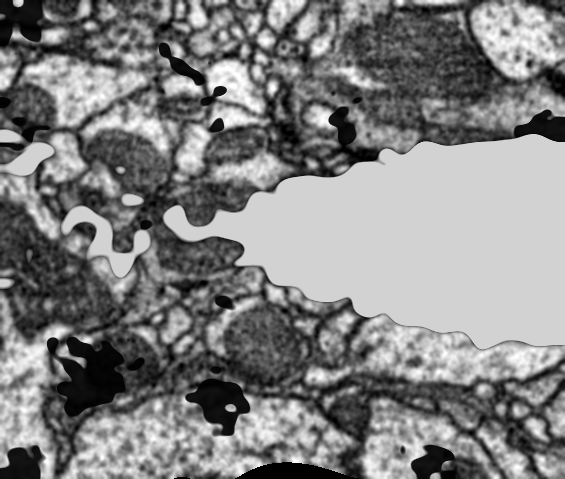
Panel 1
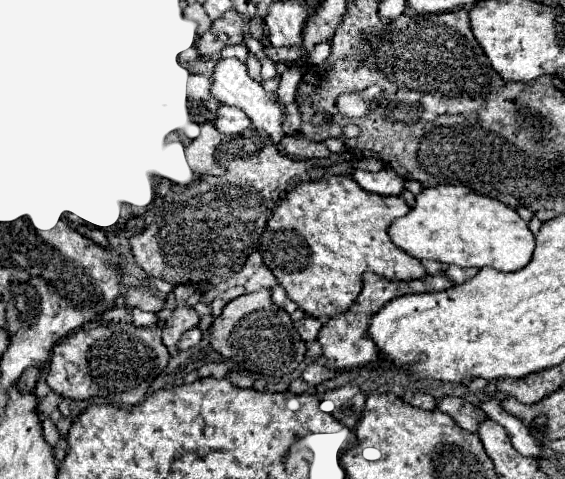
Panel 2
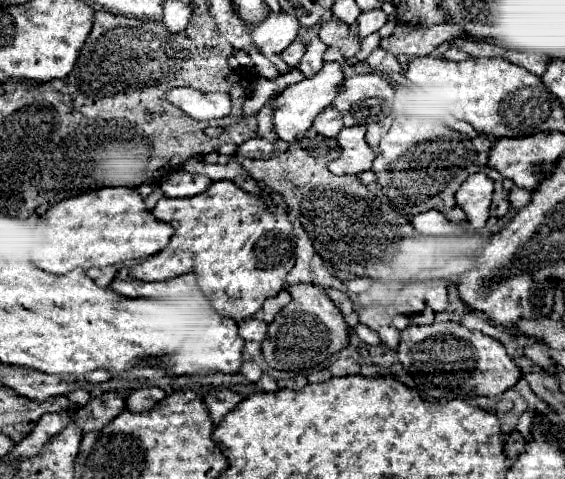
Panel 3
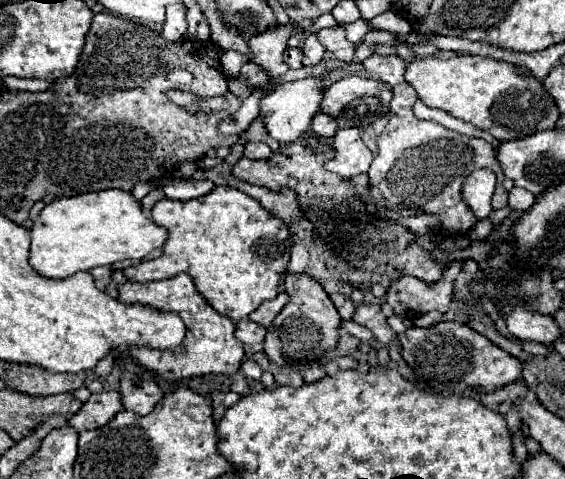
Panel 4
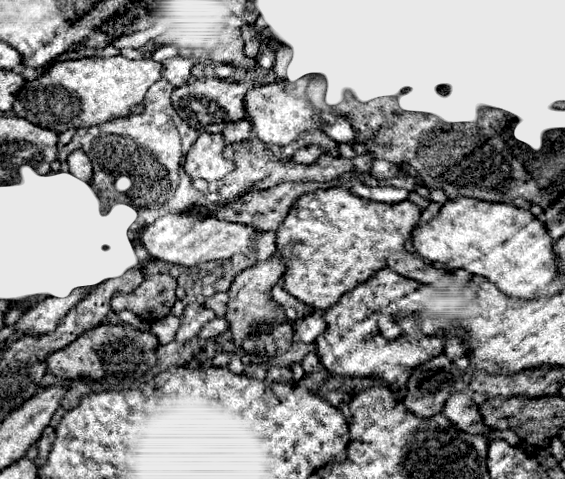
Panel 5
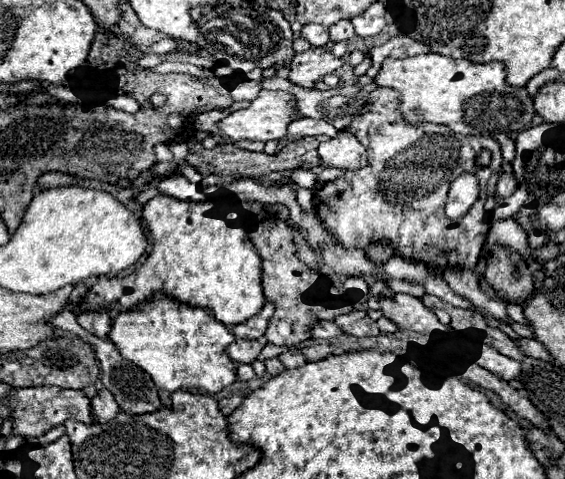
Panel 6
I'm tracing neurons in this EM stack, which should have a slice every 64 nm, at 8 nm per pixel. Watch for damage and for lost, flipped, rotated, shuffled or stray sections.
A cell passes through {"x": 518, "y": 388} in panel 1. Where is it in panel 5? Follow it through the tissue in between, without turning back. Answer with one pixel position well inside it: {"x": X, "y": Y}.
{"x": 540, "y": 382}

